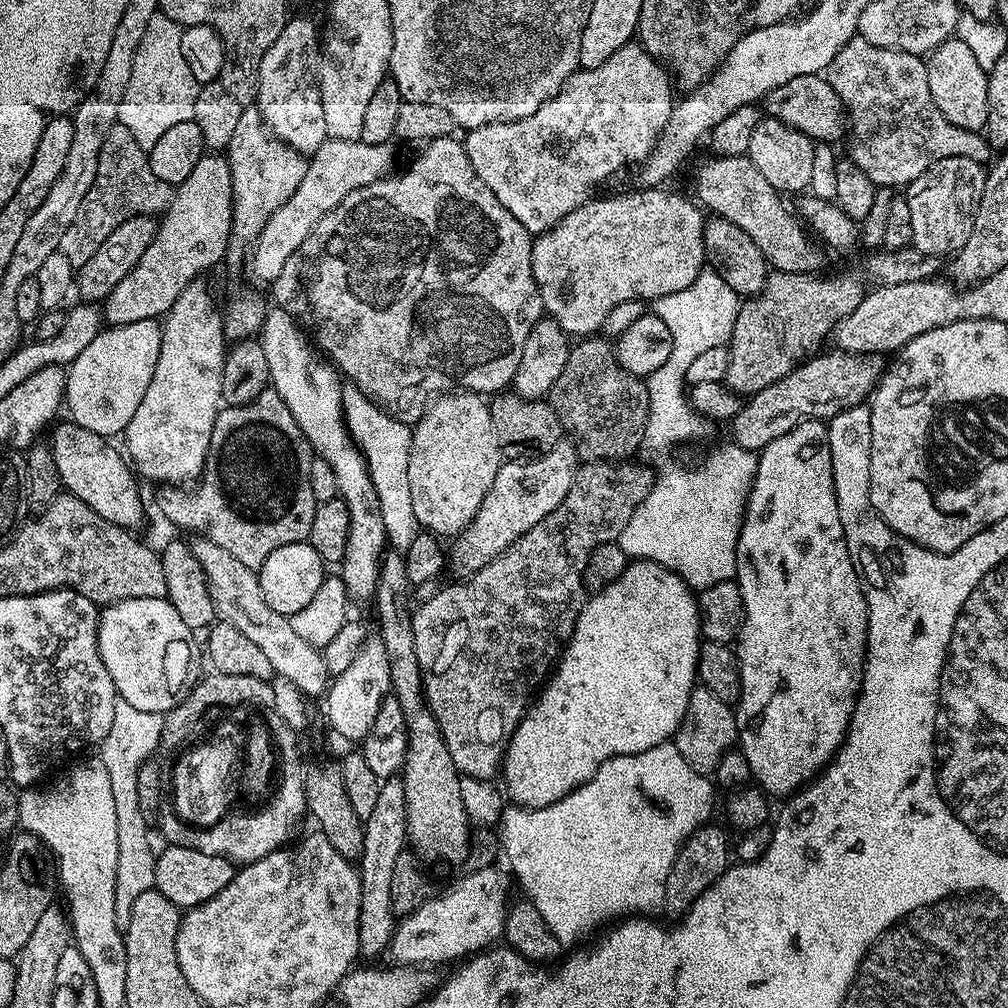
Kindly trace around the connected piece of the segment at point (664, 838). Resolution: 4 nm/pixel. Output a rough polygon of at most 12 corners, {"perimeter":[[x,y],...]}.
{"perimeter":[[669,742],[550,806],[503,859],[560,945],[663,909],[716,792]]}

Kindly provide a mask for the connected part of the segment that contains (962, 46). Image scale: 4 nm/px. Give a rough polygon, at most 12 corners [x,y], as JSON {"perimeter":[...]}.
{"perimeter":[[955,36],[929,53],[931,98],[952,125],[983,131],[987,73]]}

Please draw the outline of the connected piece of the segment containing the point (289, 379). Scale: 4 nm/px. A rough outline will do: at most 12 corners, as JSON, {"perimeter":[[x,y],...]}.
{"perimeter":[[281,308],[258,339],[271,387],[350,510],[342,575],[376,594],[388,535],[342,383]]}

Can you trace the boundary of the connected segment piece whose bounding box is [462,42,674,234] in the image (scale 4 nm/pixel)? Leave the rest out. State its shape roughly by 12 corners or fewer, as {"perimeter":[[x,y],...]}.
{"perimeter":[[640,43],[573,72],[466,158],[548,232],[666,126],[674,80]]}

